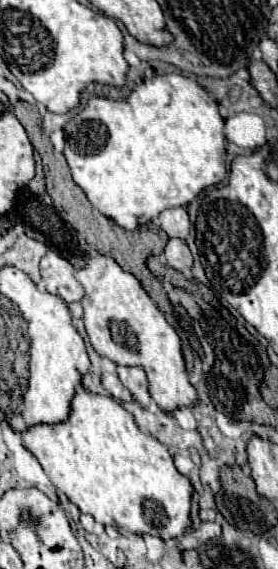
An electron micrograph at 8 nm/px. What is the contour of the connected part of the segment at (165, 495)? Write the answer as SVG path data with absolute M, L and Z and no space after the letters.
M80 390L74 394L72 398L72 408L70 408L70 416L64 420L64 422L58 422L58 424L36 424L36 426L30 426L22 432L22 440L24 440L24 446L30 450L30 454L40 462L40 466L44 468L44 472L48 474L48 478L52 480L52 484L56 488L60 488L70 502L74 502L80 512L84 514L90 514L94 516L96 522L104 524L104 526L112 526L112 528L118 528L118 530L126 530L126 532L136 532L136 534L152 534L152 536L158 536L158 538L178 538L186 532L188 524L190 524L190 498L192 498L192 484L188 482L186 476L182 476L176 468L174 468L174 462L172 462L172 456L168 452L168 448L164 444L160 444L156 438L152 438L150 434L144 434L136 422L134 422L134 416L120 404L116 402L114 398L110 396L102 396L102 394L92 394L88 390Z

